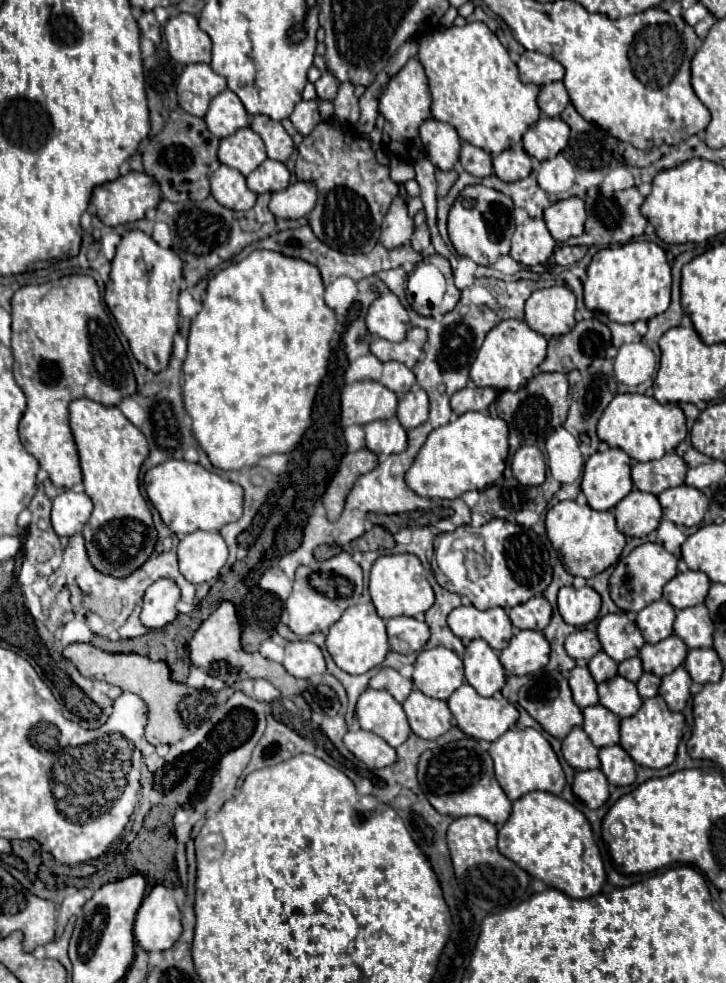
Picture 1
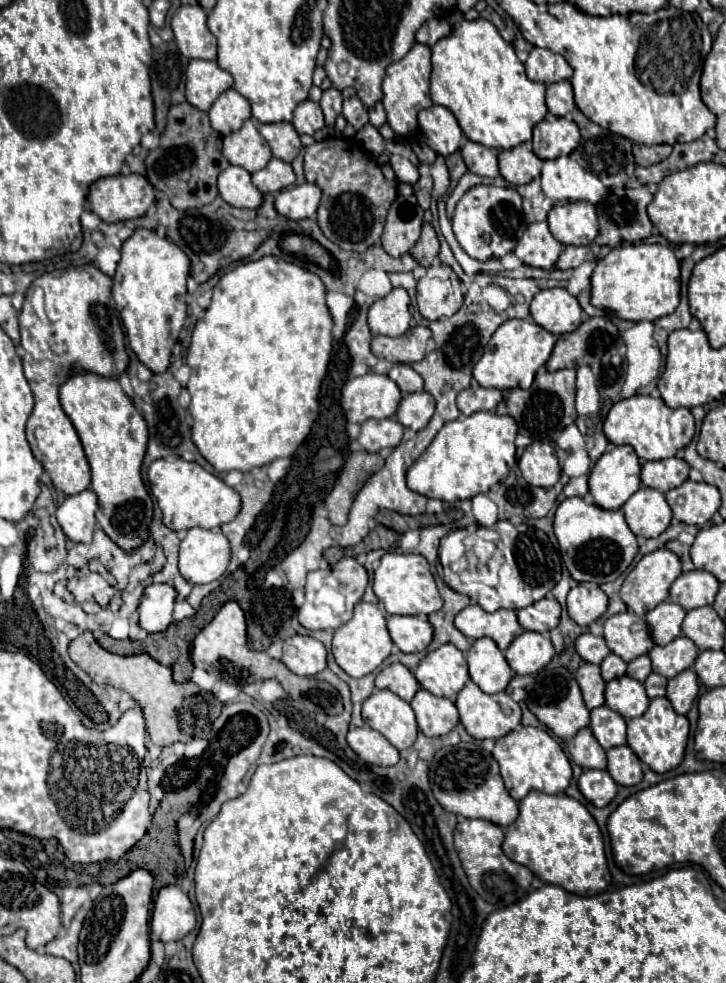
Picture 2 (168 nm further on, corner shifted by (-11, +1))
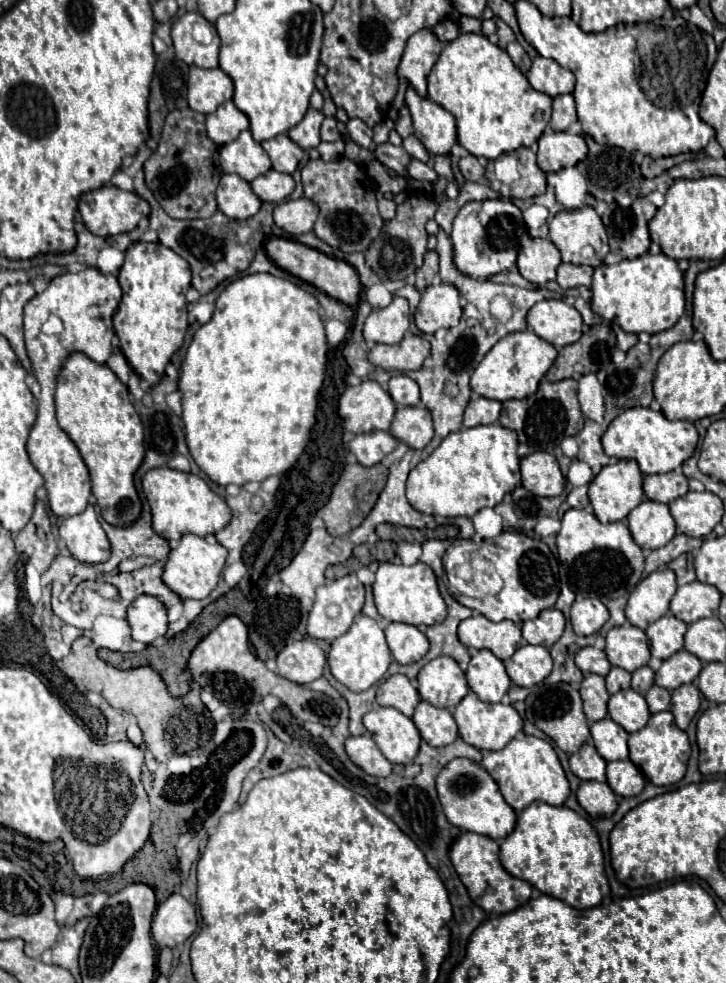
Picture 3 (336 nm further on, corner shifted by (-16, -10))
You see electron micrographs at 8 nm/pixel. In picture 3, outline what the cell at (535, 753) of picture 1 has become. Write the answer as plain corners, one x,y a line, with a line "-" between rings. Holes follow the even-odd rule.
518,733
504,749
484,753
482,767
498,783
506,803
516,813
520,813
532,801
544,801
548,805
562,805
570,793
568,779
564,775
564,769
556,757
552,745
538,737

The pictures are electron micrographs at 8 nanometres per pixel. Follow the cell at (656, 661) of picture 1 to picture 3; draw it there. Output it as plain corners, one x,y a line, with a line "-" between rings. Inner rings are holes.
682,649
670,659
666,659
662,667
656,671
656,685
674,691
684,683
692,683
698,677
700,669
702,669
700,659
696,659
692,653

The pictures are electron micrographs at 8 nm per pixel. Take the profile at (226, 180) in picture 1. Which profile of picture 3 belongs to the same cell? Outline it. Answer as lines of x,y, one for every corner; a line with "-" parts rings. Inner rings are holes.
222,175
216,189
218,209
230,219
248,219
258,213
262,201
250,189
250,183
238,175

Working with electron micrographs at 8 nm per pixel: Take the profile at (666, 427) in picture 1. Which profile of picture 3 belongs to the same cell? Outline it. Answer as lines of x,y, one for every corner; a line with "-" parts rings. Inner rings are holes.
630,407
620,413
602,435
602,447
608,457
634,459
644,475
668,473
678,469
696,449
698,431
690,421
668,421
660,411
649,407

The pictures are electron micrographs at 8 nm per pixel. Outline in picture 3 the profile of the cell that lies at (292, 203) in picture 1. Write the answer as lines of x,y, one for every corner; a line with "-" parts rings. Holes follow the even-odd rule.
288,199
274,207
274,223
290,235
302,235
312,231
316,221
316,203
310,199

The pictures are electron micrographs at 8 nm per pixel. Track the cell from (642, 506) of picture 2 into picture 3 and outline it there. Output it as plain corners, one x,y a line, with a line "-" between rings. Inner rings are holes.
642,501
628,515
628,529
642,549
660,549
676,535
676,525
668,505
658,501

